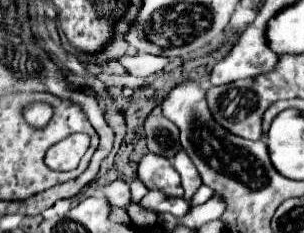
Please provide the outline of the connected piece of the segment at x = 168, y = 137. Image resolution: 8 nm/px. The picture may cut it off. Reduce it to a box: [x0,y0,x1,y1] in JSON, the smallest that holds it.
[145,108,179,158]

